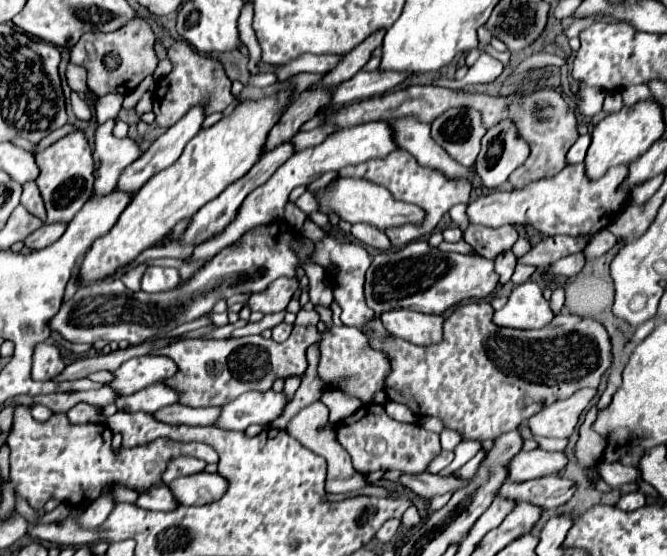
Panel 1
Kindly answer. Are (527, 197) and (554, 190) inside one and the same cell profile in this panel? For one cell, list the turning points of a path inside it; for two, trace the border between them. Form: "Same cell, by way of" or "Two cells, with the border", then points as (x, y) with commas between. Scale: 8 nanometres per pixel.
Same cell, by way of (540, 194)

